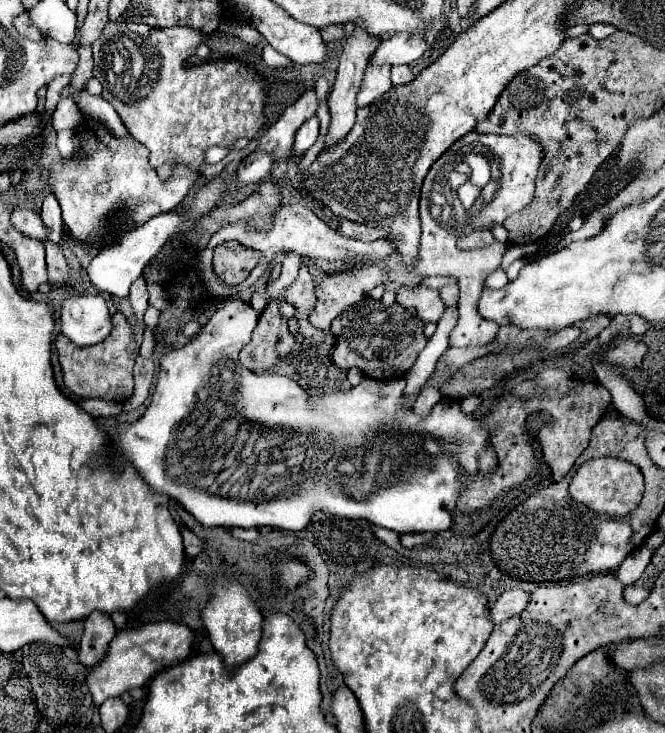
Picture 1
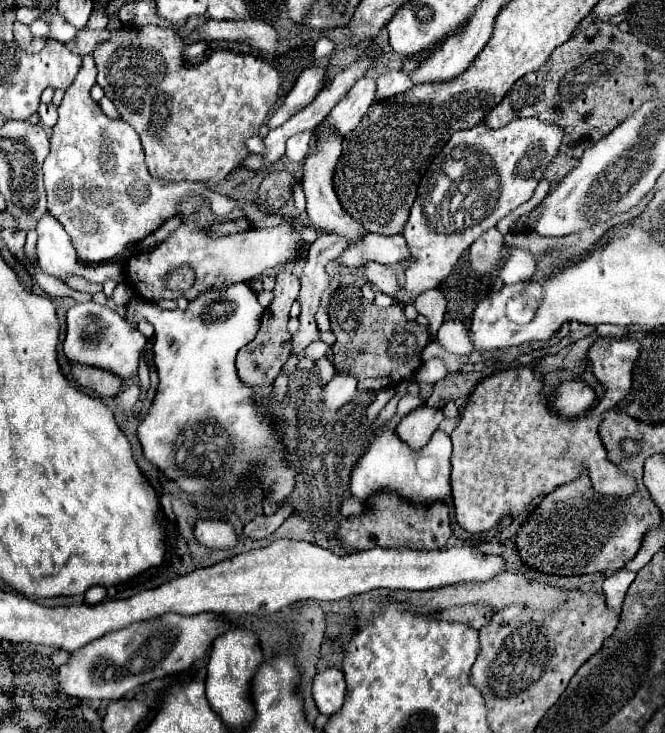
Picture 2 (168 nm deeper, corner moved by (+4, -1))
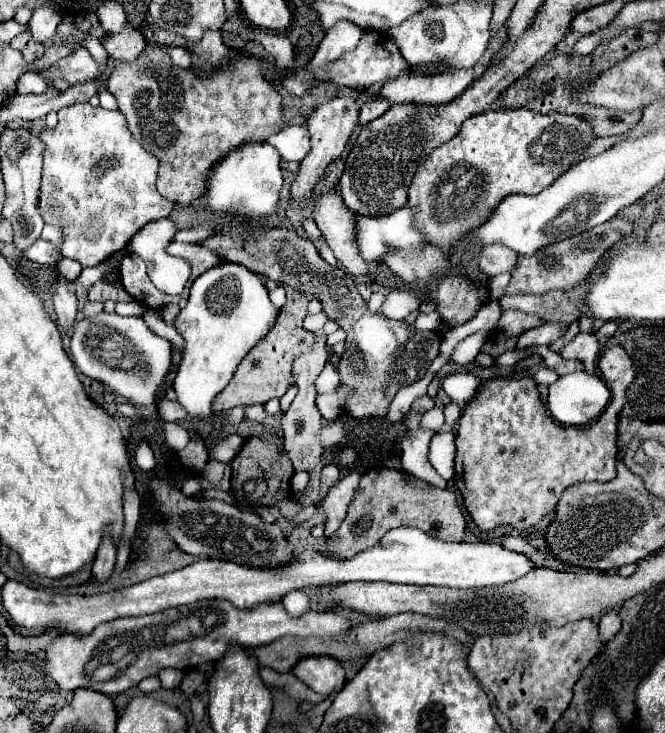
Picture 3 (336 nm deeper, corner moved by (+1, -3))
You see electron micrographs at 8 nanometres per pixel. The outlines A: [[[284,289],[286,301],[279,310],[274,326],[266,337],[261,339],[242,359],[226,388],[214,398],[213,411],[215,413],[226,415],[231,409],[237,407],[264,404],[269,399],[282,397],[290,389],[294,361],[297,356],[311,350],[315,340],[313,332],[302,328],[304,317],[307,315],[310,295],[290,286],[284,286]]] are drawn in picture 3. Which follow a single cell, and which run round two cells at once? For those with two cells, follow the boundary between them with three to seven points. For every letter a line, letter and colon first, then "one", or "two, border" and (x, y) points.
A: one

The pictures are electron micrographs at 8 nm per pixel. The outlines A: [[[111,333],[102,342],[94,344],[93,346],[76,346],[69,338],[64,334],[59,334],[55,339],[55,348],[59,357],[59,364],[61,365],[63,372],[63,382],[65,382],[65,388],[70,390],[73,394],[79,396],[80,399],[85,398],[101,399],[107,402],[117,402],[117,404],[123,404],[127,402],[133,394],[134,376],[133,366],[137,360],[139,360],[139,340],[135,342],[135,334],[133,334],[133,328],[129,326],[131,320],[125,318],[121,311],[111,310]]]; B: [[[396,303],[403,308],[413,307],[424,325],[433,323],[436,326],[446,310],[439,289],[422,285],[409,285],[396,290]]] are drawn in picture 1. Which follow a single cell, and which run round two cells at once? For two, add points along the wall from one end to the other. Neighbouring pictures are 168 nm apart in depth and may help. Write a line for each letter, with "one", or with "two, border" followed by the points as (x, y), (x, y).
A: one
B: one

